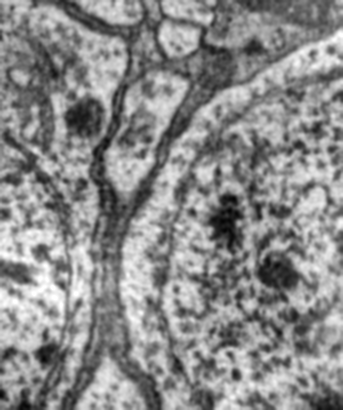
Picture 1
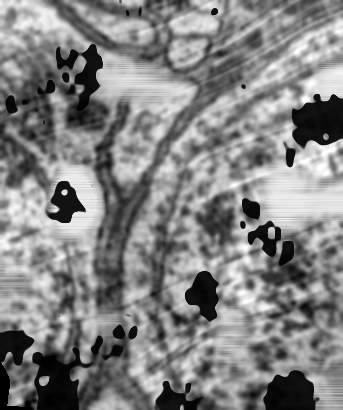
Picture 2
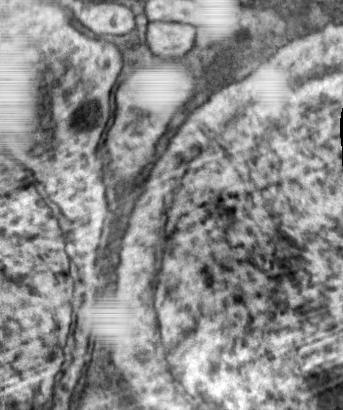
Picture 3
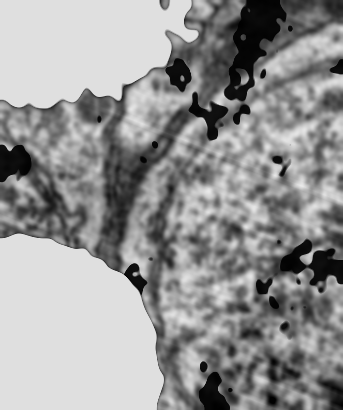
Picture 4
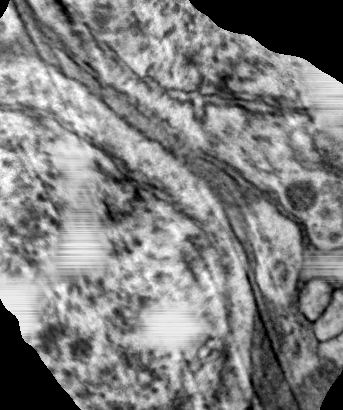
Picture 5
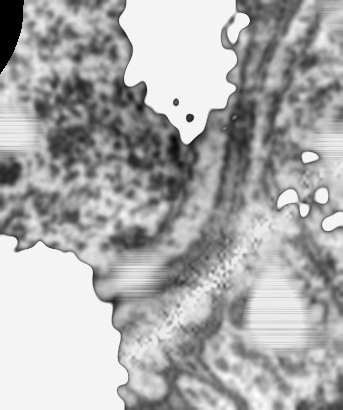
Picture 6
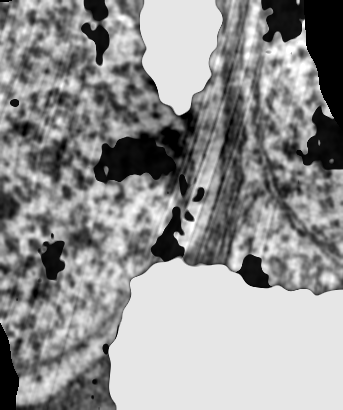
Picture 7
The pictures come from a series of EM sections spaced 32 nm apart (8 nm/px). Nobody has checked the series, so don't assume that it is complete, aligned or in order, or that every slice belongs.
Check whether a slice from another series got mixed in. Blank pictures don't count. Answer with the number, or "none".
none

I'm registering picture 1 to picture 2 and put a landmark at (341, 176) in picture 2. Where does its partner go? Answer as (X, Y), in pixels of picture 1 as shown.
(330, 176)

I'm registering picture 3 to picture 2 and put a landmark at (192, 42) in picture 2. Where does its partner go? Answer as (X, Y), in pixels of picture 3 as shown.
(174, 29)

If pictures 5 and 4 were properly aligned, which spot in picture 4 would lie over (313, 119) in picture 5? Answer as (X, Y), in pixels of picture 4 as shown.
(22, 137)

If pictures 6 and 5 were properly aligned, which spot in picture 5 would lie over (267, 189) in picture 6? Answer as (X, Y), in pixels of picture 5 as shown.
(180, 100)

